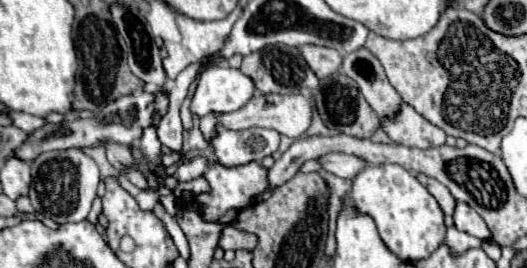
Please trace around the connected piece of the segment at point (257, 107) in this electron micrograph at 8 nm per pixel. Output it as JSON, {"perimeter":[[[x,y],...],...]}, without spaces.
{"perimeter":[[[253,95],[253,99],[239,111],[235,113],[211,113],[211,117],[201,117],[201,131],[203,131],[203,137],[211,137],[215,135],[215,125],[217,123],[223,123],[227,125],[229,129],[249,129],[249,127],[269,127],[269,129],[275,129],[279,131],[281,135],[287,135],[287,137],[301,137],[307,127],[311,125],[311,109],[313,109],[313,99],[309,95],[291,95],[291,97],[279,97],[279,95]]]}

